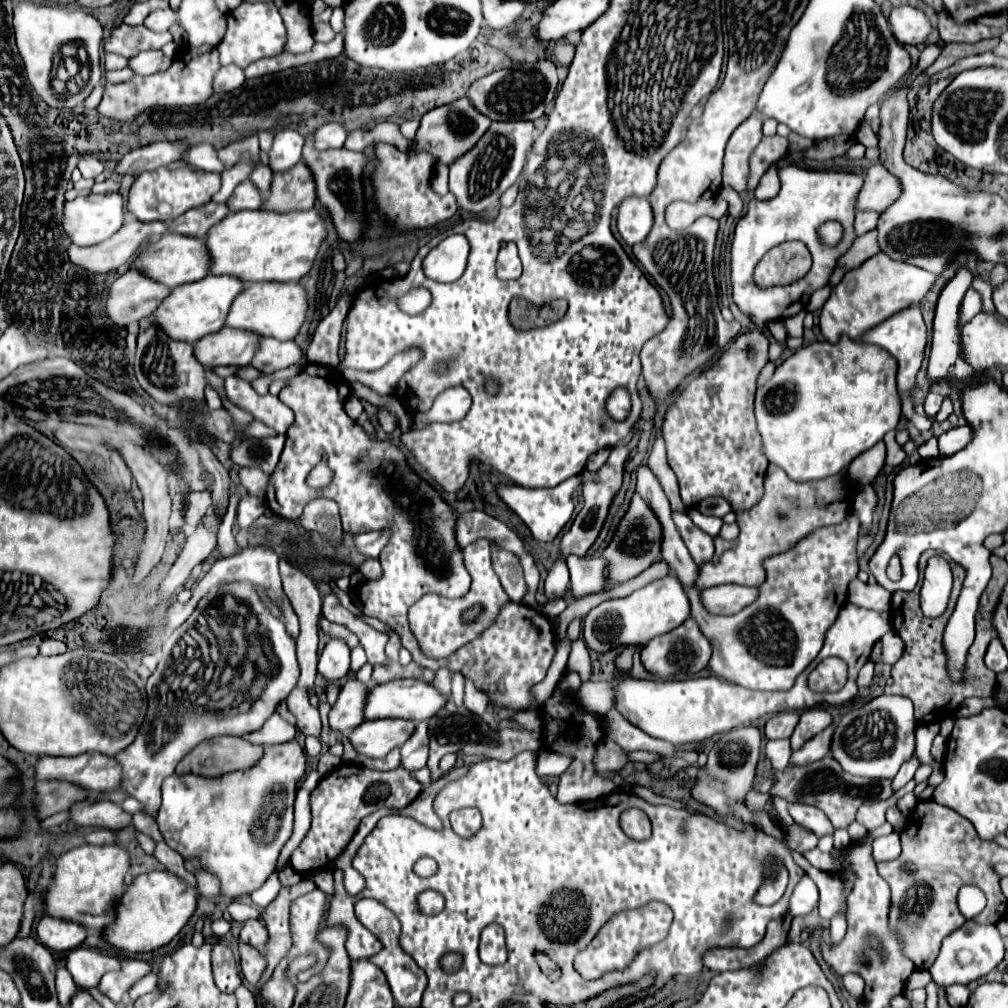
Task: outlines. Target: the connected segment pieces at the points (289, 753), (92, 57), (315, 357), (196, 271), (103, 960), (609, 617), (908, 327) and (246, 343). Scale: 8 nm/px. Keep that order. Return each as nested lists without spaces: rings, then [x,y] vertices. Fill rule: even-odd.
[[[293,739],[277,745],[263,745],[263,759],[245,771],[225,773],[223,777],[199,777],[173,773],[163,781],[163,803],[157,813],[157,825],[167,845],[183,855],[183,859],[197,857],[199,863],[213,873],[219,883],[219,895],[237,899],[259,889],[275,871],[279,853],[293,831],[293,801],[299,783],[307,771],[305,749]]]
[[[21,1],[15,5],[15,19],[13,19],[13,29],[15,29],[15,41],[17,41],[17,49],[19,55],[23,59],[25,65],[25,73],[29,83],[33,85],[33,89],[37,91],[39,97],[43,97],[45,103],[49,105],[57,105],[63,103],[65,99],[57,97],[51,89],[51,67],[53,67],[53,55],[59,53],[59,49],[65,43],[75,43],[75,45],[83,45],[87,49],[89,55],[89,67],[91,67],[91,77],[85,85],[85,89],[81,89],[79,95],[73,97],[81,97],[81,101],[93,91],[93,87],[99,83],[101,79],[101,67],[99,67],[99,49],[101,49],[101,37],[103,37],[103,27],[99,25],[99,21],[89,15],[87,11],[81,9],[69,9],[69,7],[59,7],[59,5],[35,5],[31,1]]]
[[[351,287],[347,291],[347,295],[343,295],[343,299],[337,303],[337,307],[319,323],[319,327],[313,333],[311,345],[307,349],[307,359],[309,363],[317,363],[317,365],[325,365],[325,367],[337,367],[337,343],[339,343],[339,333],[341,333],[341,325],[347,317],[347,305],[349,305],[349,295],[355,291],[357,287]]]
[[[165,233],[159,241],[151,241],[151,245],[147,245],[147,249],[139,253],[139,257],[135,257],[131,269],[139,269],[141,273],[147,273],[147,277],[151,277],[153,281],[159,281],[173,289],[175,285],[185,285],[203,279],[209,273],[209,265],[211,257],[207,253],[205,241],[183,237],[177,233]]]
[[[75,949],[67,957],[67,969],[79,987],[97,987],[103,973],[119,969],[121,961],[117,957],[105,955],[97,949]]]
[[[667,575],[649,583],[647,587],[633,591],[623,599],[607,599],[587,613],[583,619],[583,641],[595,653],[607,653],[615,647],[645,645],[657,635],[669,633],[689,617],[689,599],[683,585],[675,575]]]
[[[911,305],[911,309],[903,309],[903,313],[899,313],[895,317],[889,317],[887,321],[883,321],[883,325],[877,325],[875,329],[867,331],[865,333],[865,343],[879,345],[881,349],[885,349],[887,353],[891,353],[897,359],[897,363],[899,363],[897,387],[899,387],[899,393],[901,393],[903,415],[920,431],[930,430],[933,420],[916,413],[913,405],[911,405],[911,395],[909,395],[909,389],[915,385],[915,375],[917,375],[917,371],[921,367],[921,361],[923,361],[923,355],[925,355],[925,343],[927,343],[927,329],[925,329],[925,323],[923,323],[919,307]]]
[[[223,327],[219,333],[211,333],[201,337],[199,343],[193,345],[195,359],[201,365],[249,365],[253,353],[257,351],[259,335],[241,331],[241,329],[227,329]]]

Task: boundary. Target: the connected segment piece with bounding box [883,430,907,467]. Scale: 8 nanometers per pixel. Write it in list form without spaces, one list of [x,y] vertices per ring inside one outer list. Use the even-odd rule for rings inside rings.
[[[893,430],[888,432],[883,438],[883,441],[885,442],[887,449],[886,453],[887,461],[885,461],[885,465],[899,467],[903,465],[904,461],[897,461],[897,460],[899,458],[904,457],[904,455],[906,460],[907,454],[905,453],[903,448],[896,442],[895,436],[896,431]]]

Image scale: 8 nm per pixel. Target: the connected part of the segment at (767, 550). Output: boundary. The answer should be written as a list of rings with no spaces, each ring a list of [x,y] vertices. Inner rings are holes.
[[[769,465],[765,475],[763,499],[753,509],[741,511],[741,533],[735,541],[723,541],[719,535],[713,537],[715,557],[711,557],[707,565],[699,567],[699,577],[695,585],[699,585],[701,589],[723,583],[737,583],[749,587],[761,585],[765,581],[765,571],[761,565],[765,557],[783,553],[817,527],[835,525],[847,517],[851,487],[847,485],[845,475],[847,469],[835,477],[827,477],[821,481],[795,483],[787,477],[787,473],[783,473],[783,469],[779,469],[777,465]]]

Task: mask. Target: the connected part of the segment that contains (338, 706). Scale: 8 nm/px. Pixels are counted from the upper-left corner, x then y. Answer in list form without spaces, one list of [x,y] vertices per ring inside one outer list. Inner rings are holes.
[[[357,679],[347,681],[337,697],[337,703],[329,711],[331,731],[351,731],[363,723],[363,707],[367,699],[367,685]]]

